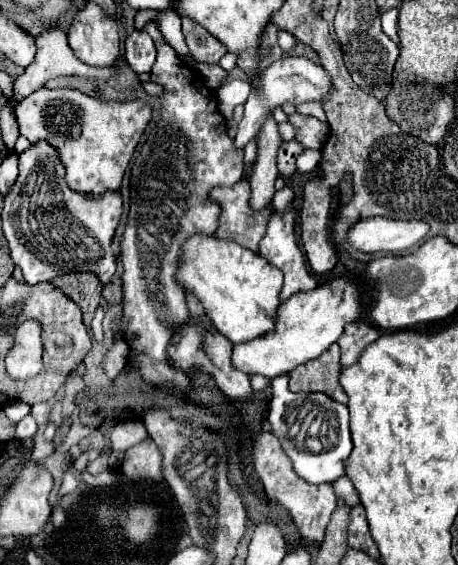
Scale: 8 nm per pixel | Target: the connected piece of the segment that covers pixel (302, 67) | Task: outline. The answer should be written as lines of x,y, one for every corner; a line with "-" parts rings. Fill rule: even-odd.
297,55
281,57
279,61
275,61
261,73
261,91
251,91
251,95
245,103
243,121
239,123
239,129
235,135
235,149
245,149
245,145
257,135
259,123
263,123
263,119
269,113
273,113
275,107
283,105
285,101
289,101
293,105
299,105
305,101
323,103
325,97
331,93
331,85
333,85
331,77
321,65
315,65
313,61
309,61
305,57
297,57

